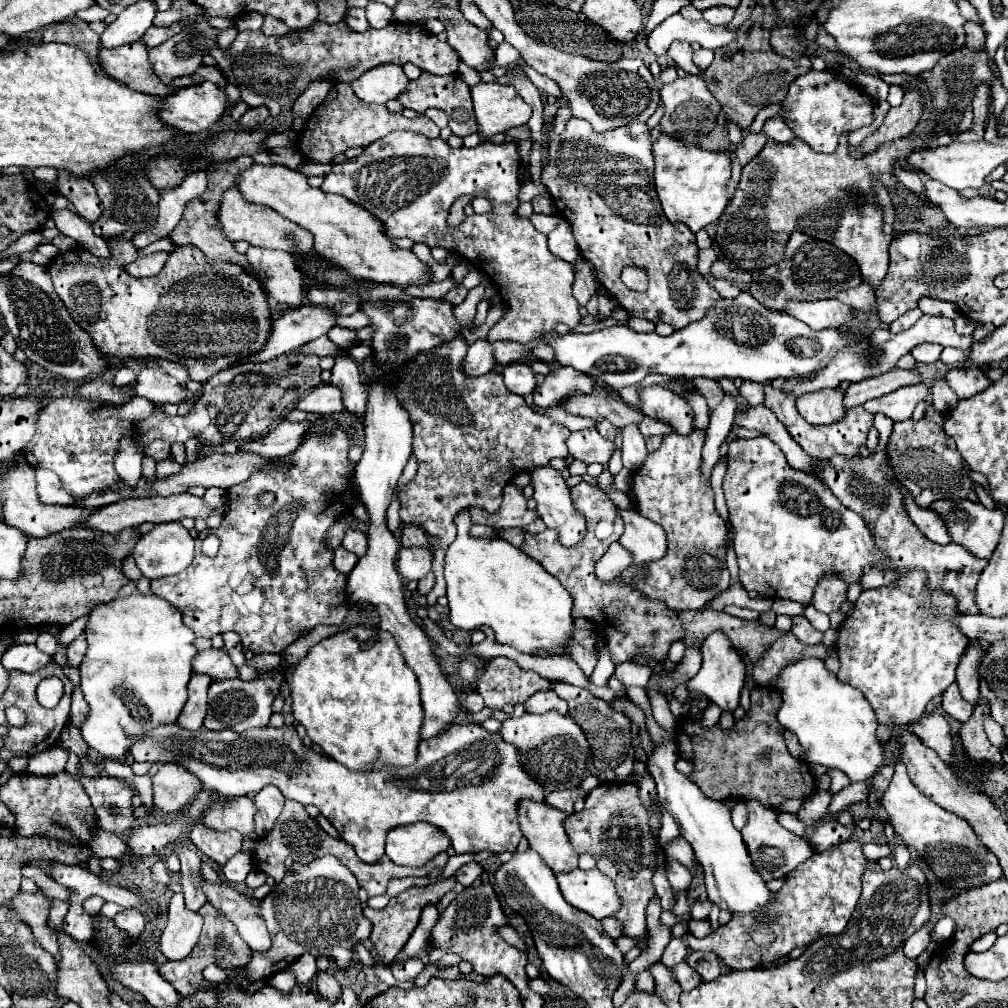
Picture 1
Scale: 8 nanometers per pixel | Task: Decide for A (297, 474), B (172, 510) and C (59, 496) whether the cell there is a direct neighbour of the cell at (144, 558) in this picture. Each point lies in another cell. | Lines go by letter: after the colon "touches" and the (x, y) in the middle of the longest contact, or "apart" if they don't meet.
A: touches (185, 568)
B: touches (167, 521)
C: apart

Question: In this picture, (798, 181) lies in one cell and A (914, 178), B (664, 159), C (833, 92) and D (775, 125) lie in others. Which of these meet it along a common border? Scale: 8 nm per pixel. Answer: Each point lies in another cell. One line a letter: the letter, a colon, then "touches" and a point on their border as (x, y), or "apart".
A: touches (895, 174)
B: touches (723, 212)
C: touches (813, 149)
D: touches (780, 142)

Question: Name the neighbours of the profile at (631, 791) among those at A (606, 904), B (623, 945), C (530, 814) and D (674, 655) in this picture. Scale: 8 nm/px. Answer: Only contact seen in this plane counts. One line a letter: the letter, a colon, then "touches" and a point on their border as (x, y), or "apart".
A: touches (614, 888)
B: touches (635, 938)
C: touches (571, 846)
D: apart

